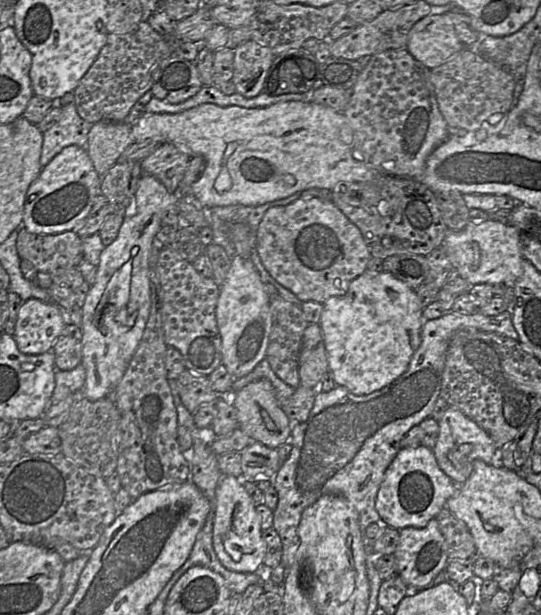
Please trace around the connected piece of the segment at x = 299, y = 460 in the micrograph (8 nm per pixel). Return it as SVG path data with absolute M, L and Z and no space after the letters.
M509 310L495 316L486 316L479 311L470 315L449 312L440 318L424 321L418 349L405 372L392 383L367 395L355 395L339 385L328 392L315 392L307 420L292 424L291 451L272 479L278 500L271 527L281 539L284 579L299 546L297 527L301 514L322 495L340 495L352 504L358 513L365 551L371 549L373 541L366 538L365 530L372 523L378 524L379 528L384 526L375 510L375 499L385 471L400 450L403 436L430 416L440 396L450 340L455 332L465 328L518 340Z

